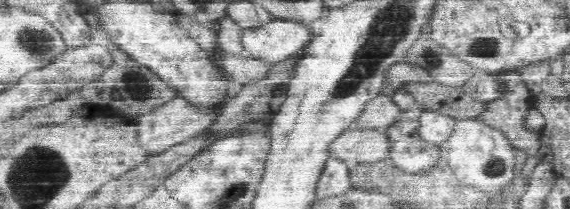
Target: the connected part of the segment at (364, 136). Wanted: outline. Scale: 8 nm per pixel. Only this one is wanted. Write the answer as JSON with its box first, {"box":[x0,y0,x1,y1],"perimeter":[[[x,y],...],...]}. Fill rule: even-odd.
{"box":[332,126,387,164],"perimeter":[[[358,126],[345,130],[332,142],[332,156],[352,164],[366,164],[387,158],[387,136],[382,129],[365,129]]]}

